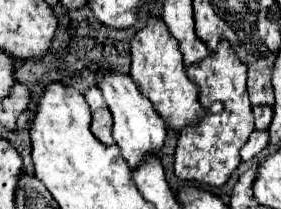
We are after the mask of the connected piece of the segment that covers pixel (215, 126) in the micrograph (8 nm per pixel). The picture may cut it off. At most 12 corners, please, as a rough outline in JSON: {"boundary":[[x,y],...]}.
{"boundary":[[229,40],[189,64],[205,114],[179,132],[175,176],[223,186],[255,130]]}

